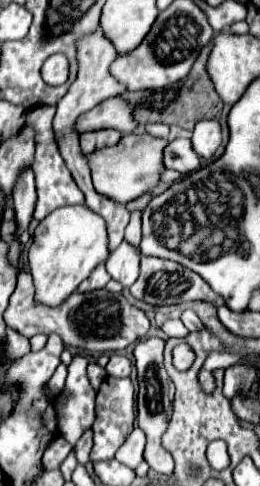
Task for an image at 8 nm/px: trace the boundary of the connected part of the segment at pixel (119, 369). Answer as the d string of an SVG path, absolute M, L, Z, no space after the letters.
M112 354L110 362L106 366L106 372L114 378L126 378L126 376L130 376L130 360L126 356Z

